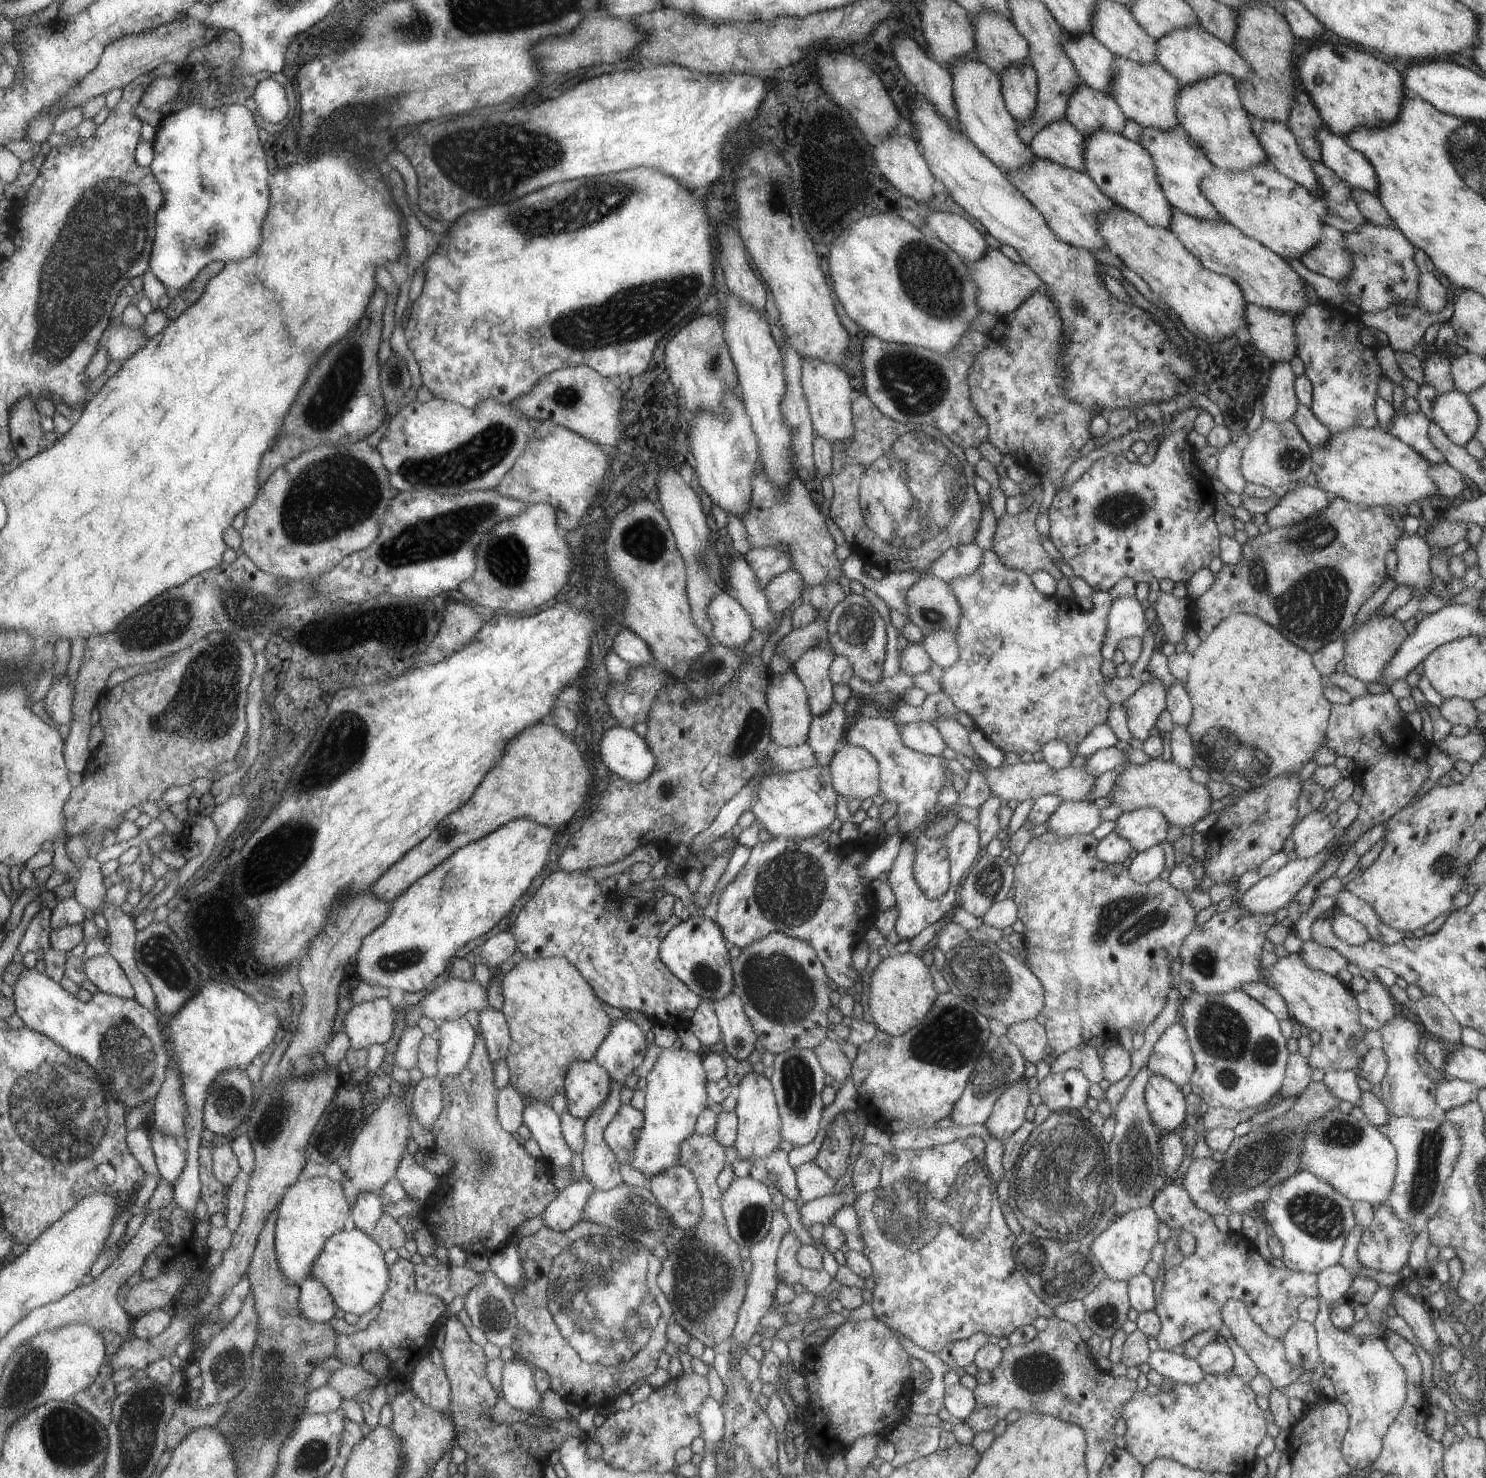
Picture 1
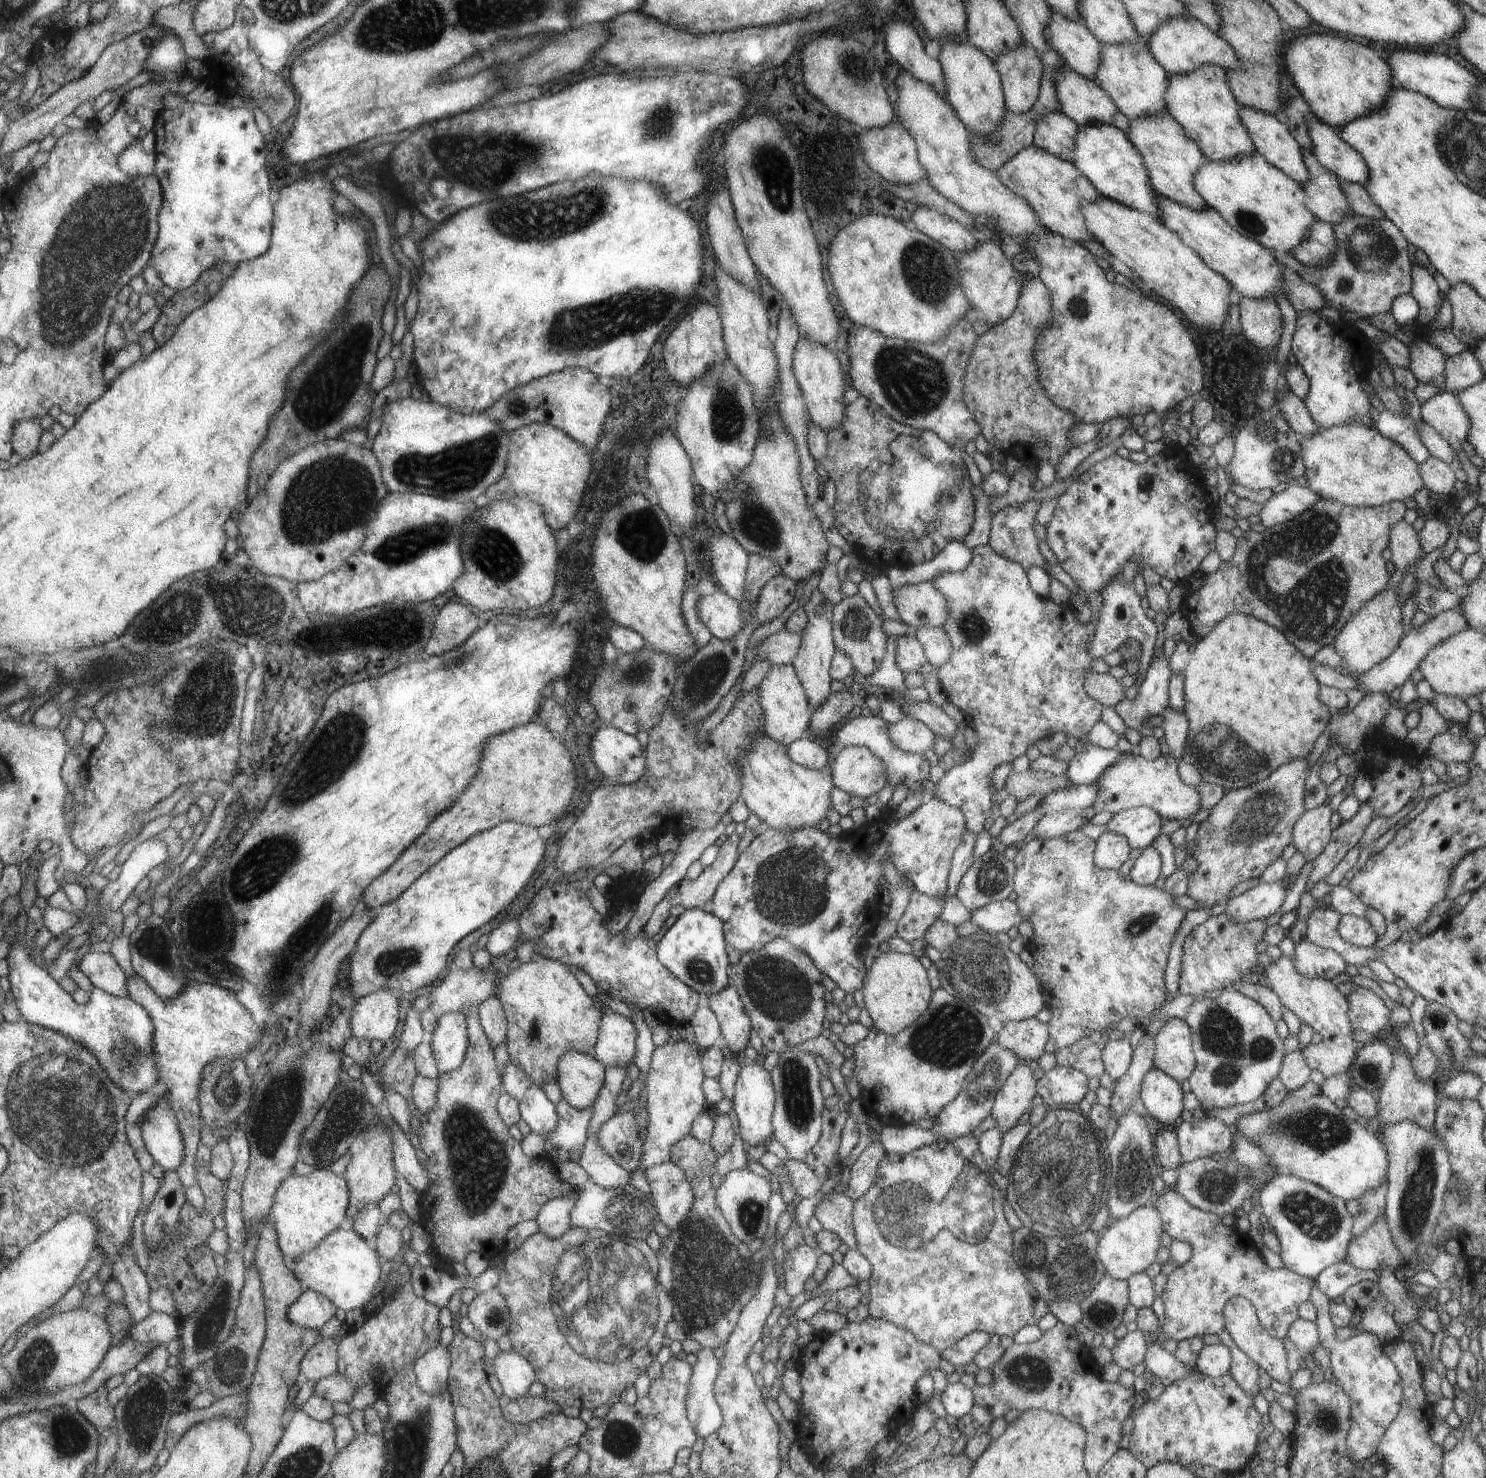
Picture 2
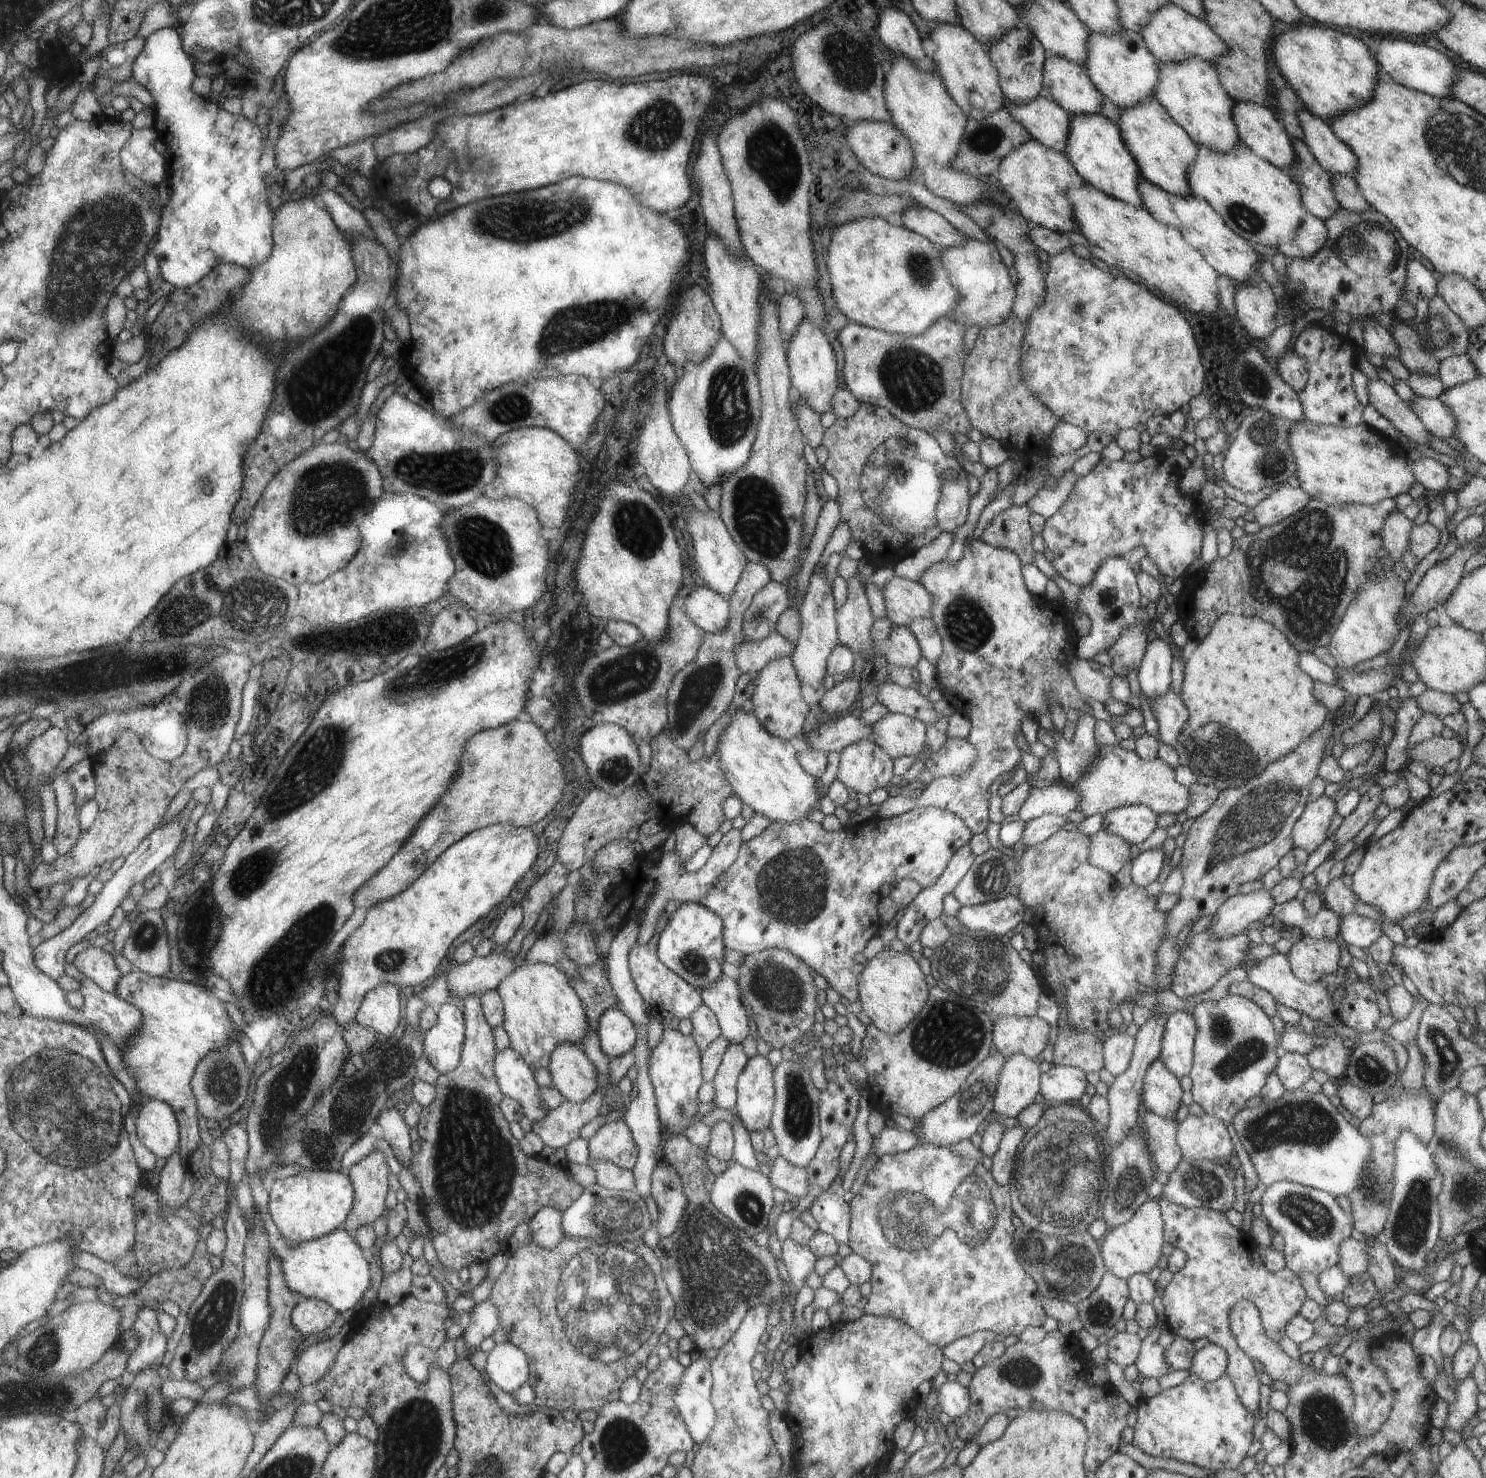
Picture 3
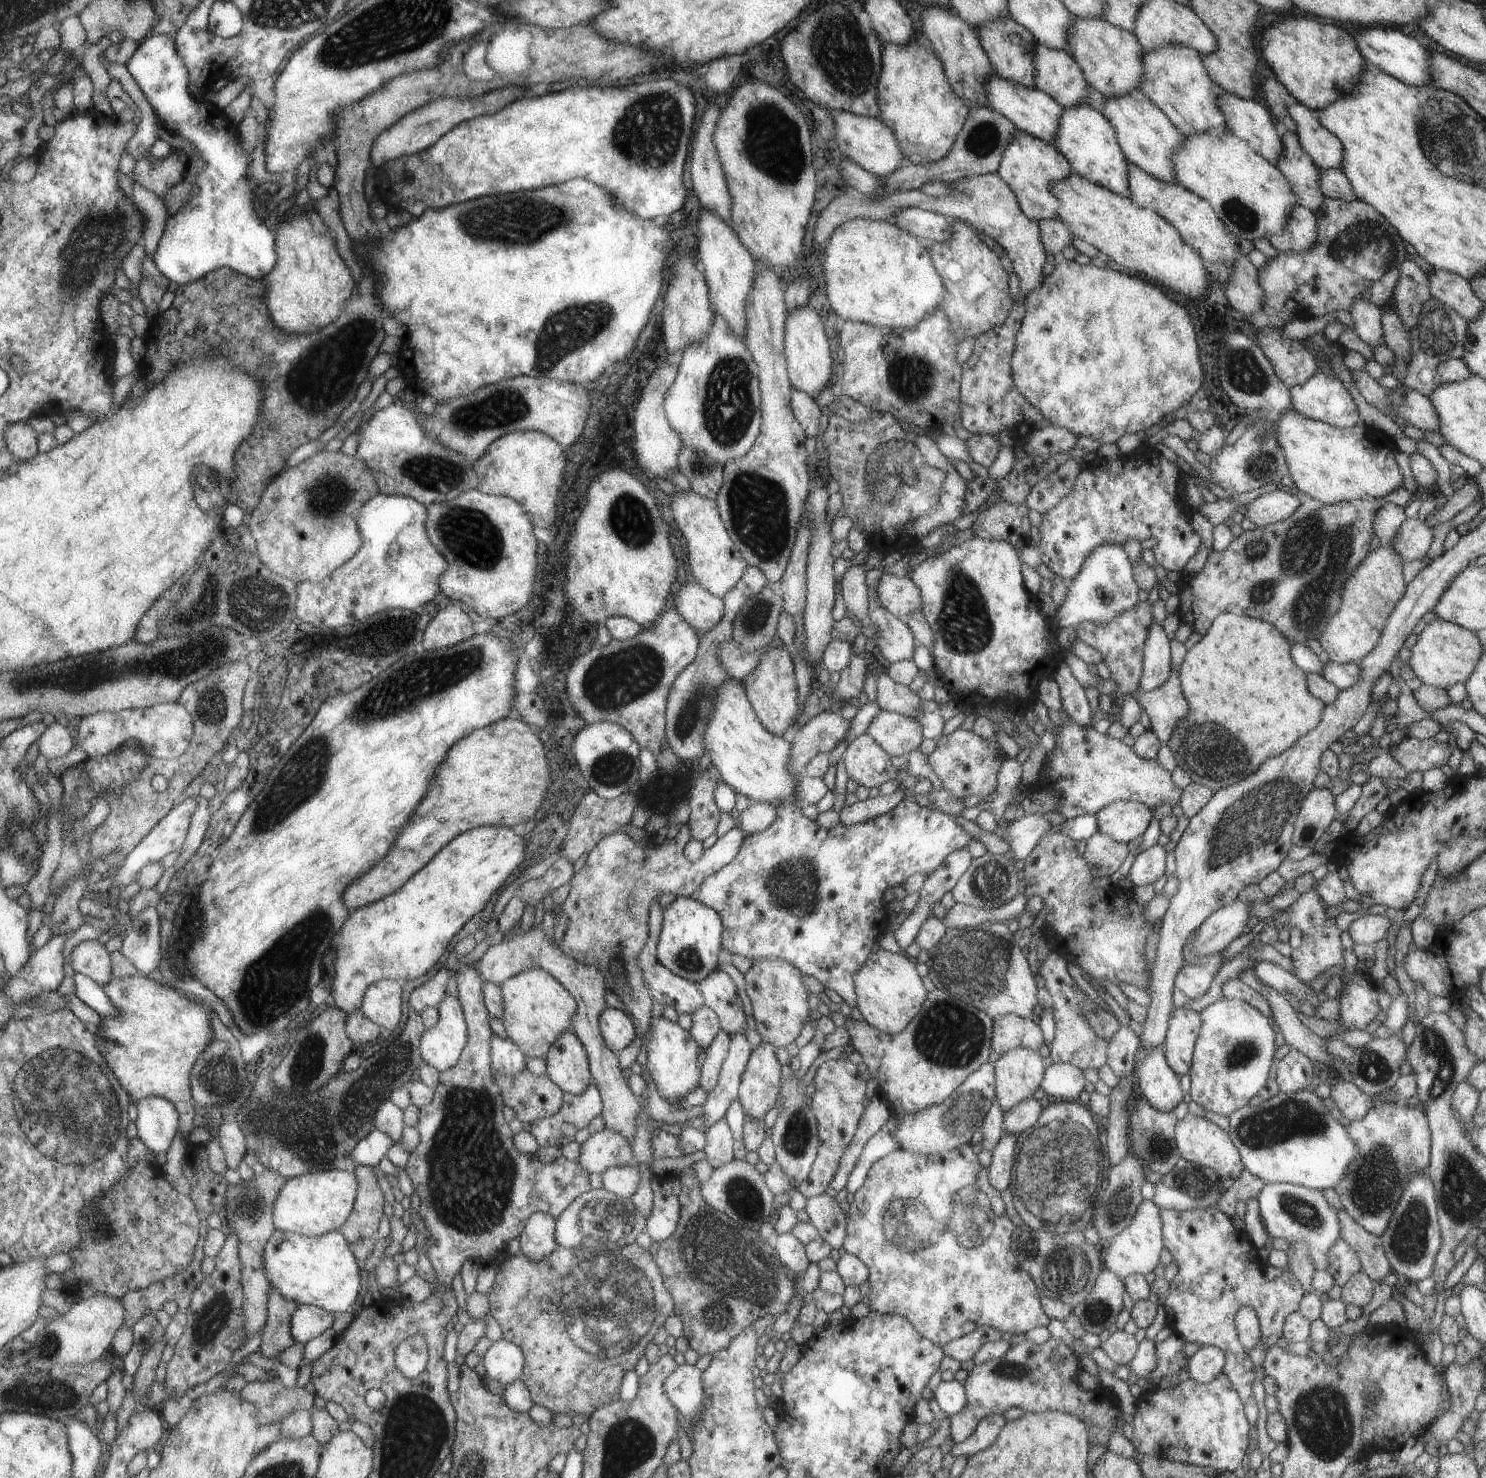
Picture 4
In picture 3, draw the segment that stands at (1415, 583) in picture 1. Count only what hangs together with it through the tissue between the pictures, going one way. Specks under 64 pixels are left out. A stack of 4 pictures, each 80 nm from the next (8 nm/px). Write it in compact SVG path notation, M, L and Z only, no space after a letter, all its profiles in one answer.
M1393 510L1392 514L1385 518L1382 547L1387 551L1392 563L1401 560L1401 554L1405 552L1407 542L1409 542L1411 526L1413 526L1412 521L1405 518L1401 510Z

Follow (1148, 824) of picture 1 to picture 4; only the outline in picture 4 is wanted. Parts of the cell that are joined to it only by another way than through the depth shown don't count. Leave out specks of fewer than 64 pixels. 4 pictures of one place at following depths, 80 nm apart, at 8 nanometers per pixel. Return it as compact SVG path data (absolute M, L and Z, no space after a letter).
M1117 800L1102 807L1096 815L1099 833L1128 843L1143 834L1153 813L1144 803Z

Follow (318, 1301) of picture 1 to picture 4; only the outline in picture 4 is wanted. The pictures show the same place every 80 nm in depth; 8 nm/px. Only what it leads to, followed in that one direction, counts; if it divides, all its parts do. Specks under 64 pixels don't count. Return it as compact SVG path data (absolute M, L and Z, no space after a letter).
M301 1304L292 1319L292 1334L297 1342L305 1345L325 1330L331 1329L333 1322L335 1314L313 1304Z

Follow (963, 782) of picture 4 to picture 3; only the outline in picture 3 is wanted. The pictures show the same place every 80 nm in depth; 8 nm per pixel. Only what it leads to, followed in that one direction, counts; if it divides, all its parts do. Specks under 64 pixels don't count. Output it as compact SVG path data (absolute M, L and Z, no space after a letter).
M948 738L943 742L943 746L935 752L931 751L924 770L931 772L933 777L941 776L961 776L963 772L968 772L976 759L976 748L966 738Z

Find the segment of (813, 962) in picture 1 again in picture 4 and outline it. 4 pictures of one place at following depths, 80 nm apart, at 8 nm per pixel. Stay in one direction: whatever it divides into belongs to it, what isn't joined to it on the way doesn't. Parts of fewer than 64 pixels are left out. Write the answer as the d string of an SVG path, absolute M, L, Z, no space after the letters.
M755 958L751 968L743 974L745 992L751 1003L750 1025L755 1027L765 1043L773 1047L785 1047L791 1040L794 1041L807 1018L806 998L803 996L807 997L808 991L799 982L798 970L795 964L789 964L779 958Z

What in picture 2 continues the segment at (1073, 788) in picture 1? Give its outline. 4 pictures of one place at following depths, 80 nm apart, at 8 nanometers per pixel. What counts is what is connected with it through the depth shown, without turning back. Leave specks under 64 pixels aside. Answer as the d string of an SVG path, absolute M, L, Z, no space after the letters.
M1027 768L1023 772L1009 772L1009 774L1006 774L1001 790L1007 796L1013 796L1017 800L1025 800L1033 793L1043 798L1051 790L1069 788L1069 786L1075 786L1075 784L1069 782L1065 774L1055 775L1047 771L1033 771Z

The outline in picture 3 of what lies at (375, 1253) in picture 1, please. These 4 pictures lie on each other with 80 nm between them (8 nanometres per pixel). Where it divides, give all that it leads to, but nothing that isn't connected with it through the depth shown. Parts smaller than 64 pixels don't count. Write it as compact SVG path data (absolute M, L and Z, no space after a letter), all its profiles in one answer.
M278 1227L273 1228L269 1234L273 1252L281 1260L285 1268L285 1278L293 1292L299 1292L306 1298L327 1300L338 1312L355 1310L357 1302L362 1300L363 1294L370 1288L371 1280L370 1253L361 1248L356 1236L339 1228L317 1240L291 1246Z

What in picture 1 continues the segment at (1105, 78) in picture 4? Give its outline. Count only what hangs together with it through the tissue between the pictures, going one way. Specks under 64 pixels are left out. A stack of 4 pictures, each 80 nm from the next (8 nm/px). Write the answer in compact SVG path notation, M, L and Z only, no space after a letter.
M1115 55L1112 60L1112 89L1110 95L1120 105L1125 118L1133 120L1140 127L1156 128L1164 131L1179 125L1175 112L1176 96L1181 88L1179 81L1168 73L1159 63L1153 61L1147 64L1129 60Z

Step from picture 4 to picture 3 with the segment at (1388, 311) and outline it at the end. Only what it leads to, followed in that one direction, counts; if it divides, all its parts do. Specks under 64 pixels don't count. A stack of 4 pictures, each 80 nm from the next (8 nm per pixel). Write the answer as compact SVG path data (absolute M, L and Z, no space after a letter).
M1393 319L1393 324L1389 328L1391 338L1397 344L1399 350L1399 362L1409 370L1409 372L1417 372L1417 374L1427 374L1427 376L1435 376L1439 372L1440 361L1431 356L1429 352L1421 350L1421 340L1414 332L1410 325L1401 324Z

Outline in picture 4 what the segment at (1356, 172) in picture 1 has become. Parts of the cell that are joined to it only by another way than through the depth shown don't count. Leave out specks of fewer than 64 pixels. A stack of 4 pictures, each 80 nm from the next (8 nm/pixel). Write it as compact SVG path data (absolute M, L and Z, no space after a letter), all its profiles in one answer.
M1299 102L1287 105L1286 110L1295 122L1295 134L1300 142L1300 146L1303 148L1302 152L1305 152L1307 156L1309 156L1309 159L1314 162L1315 166L1317 166L1319 170L1340 168L1340 160L1344 158L1343 146L1331 132L1328 132L1328 130L1317 121L1315 112Z

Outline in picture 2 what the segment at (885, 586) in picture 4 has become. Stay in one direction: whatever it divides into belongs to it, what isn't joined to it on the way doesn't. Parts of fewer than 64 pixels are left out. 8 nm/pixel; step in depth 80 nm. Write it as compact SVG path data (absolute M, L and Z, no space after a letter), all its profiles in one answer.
M933 580L893 590L893 605L899 622L917 628L939 628L949 614L947 598L933 586Z

